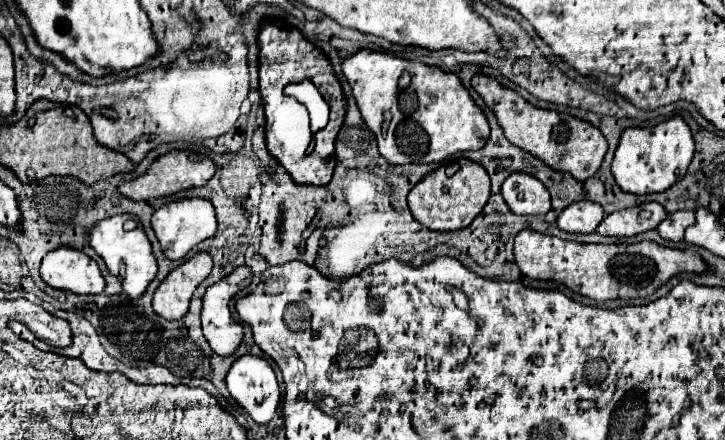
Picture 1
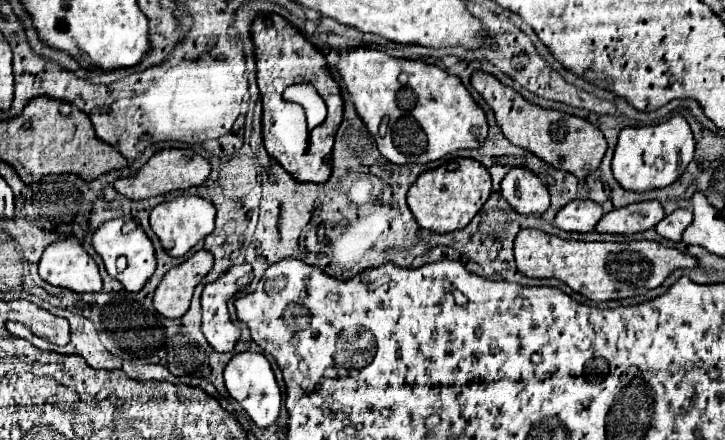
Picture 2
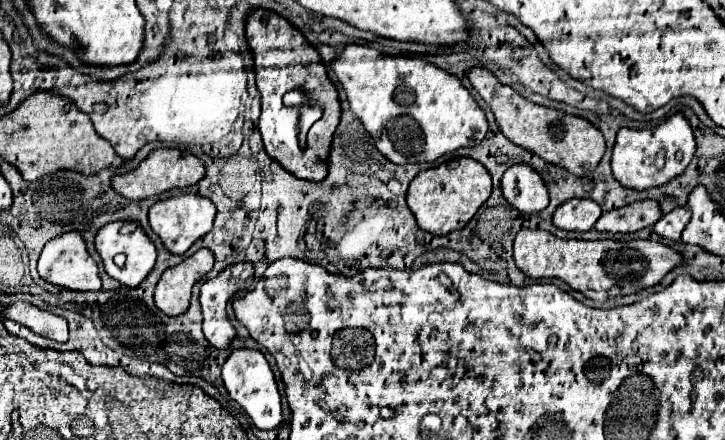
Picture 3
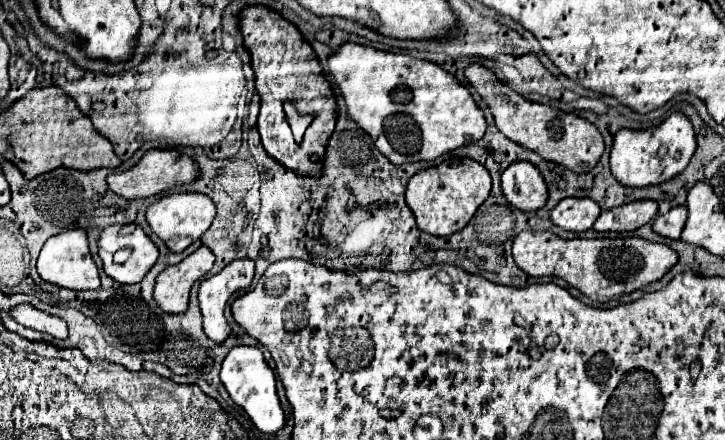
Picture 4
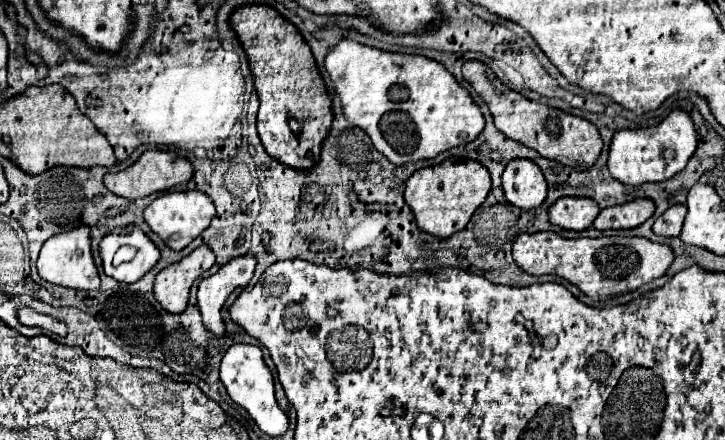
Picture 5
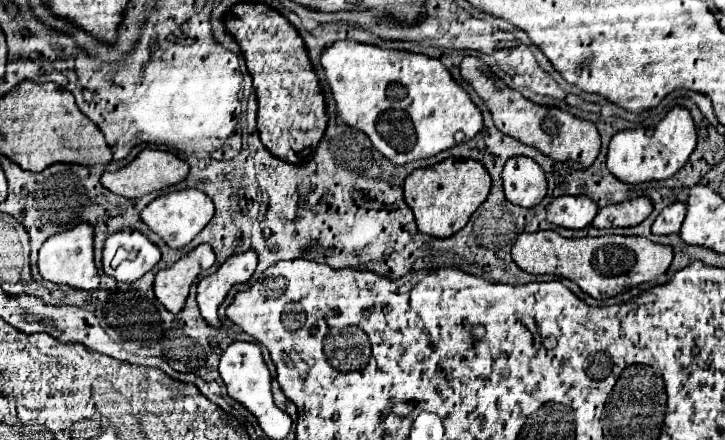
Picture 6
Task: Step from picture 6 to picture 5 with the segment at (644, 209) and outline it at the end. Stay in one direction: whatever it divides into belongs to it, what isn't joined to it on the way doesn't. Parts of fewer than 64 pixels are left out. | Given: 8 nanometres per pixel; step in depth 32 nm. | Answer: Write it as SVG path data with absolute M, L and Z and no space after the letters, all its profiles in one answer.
M648 198L632 200L616 208L602 210L594 220L594 228L596 230L630 230L644 224L654 214L654 210L656 206Z

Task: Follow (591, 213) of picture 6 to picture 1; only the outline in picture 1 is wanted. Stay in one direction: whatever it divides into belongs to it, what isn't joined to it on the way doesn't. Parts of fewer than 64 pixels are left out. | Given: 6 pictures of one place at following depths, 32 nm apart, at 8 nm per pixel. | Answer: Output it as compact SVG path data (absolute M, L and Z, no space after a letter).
M576 202L570 204L558 218L558 226L564 232L574 234L592 234L604 218L604 210L596 202Z

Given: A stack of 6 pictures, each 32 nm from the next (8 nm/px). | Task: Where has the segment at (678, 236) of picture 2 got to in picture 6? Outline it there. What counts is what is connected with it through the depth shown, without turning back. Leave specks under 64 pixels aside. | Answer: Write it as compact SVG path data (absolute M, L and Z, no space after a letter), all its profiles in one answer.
M670 204L668 208L664 208L664 212L660 212L660 216L656 218L656 222L652 224L652 232L654 234L678 234L682 220L686 216L686 206L680 204Z

